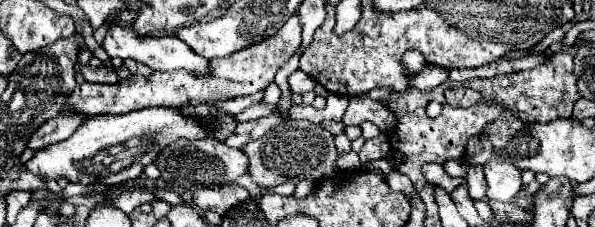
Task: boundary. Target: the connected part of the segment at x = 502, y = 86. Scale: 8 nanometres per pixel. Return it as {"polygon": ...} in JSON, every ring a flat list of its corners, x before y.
{"polygon":[[551,53,549,59,541,65,537,65,531,71,519,71,509,75,495,75,491,79,471,79,463,83,465,87,471,87,479,93,483,93,485,99,495,99,501,105,509,105,513,111,521,115,525,123,549,123,555,119,569,119,573,105,579,99,577,93,577,79,573,77,573,57,569,53]]}

